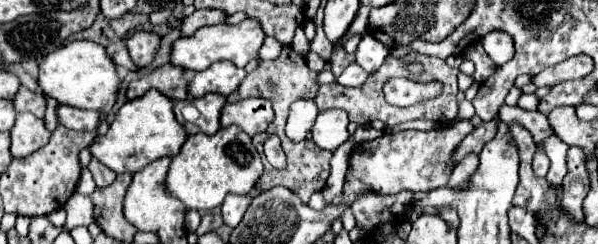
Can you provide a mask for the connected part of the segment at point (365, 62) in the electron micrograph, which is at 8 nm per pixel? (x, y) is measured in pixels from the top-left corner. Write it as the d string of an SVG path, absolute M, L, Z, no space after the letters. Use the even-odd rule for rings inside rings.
M365 33L357 47L357 65L361 65L367 73L375 73L381 67L387 53L389 49L383 43L375 41L375 37Z

